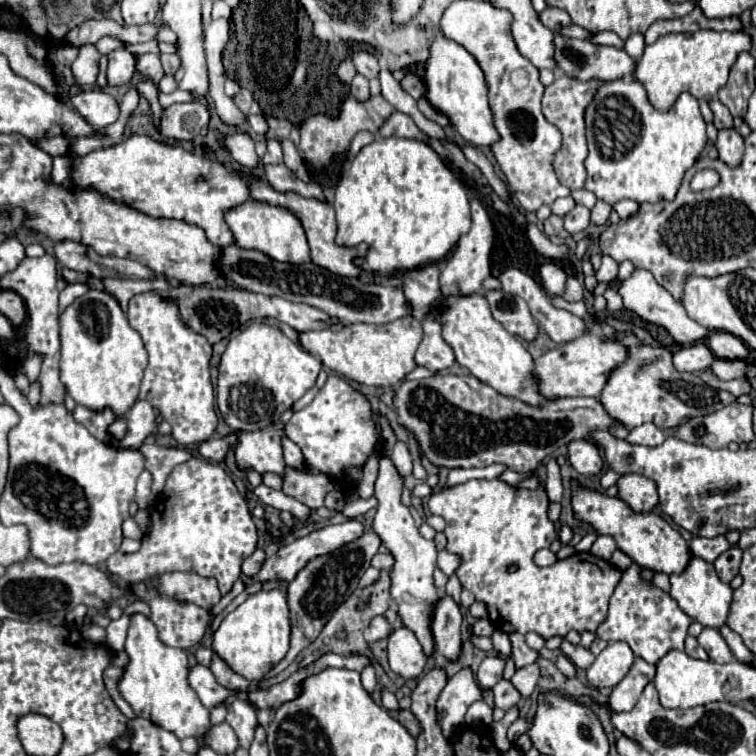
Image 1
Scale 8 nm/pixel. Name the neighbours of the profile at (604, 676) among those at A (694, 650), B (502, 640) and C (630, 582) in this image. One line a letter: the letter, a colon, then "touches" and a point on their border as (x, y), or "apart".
A: apart
B: apart
C: touches (626, 644)

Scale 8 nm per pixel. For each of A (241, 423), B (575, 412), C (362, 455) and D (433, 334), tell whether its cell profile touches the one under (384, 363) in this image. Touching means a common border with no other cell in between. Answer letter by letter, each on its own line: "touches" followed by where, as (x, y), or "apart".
A: touches (310, 353)
B: touches (399, 384)
C: touches (339, 375)
D: touches (419, 344)

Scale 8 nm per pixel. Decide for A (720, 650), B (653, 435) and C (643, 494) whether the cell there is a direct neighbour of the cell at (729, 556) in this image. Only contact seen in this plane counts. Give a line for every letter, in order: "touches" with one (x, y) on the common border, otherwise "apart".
A: apart
B: apart
C: apart

